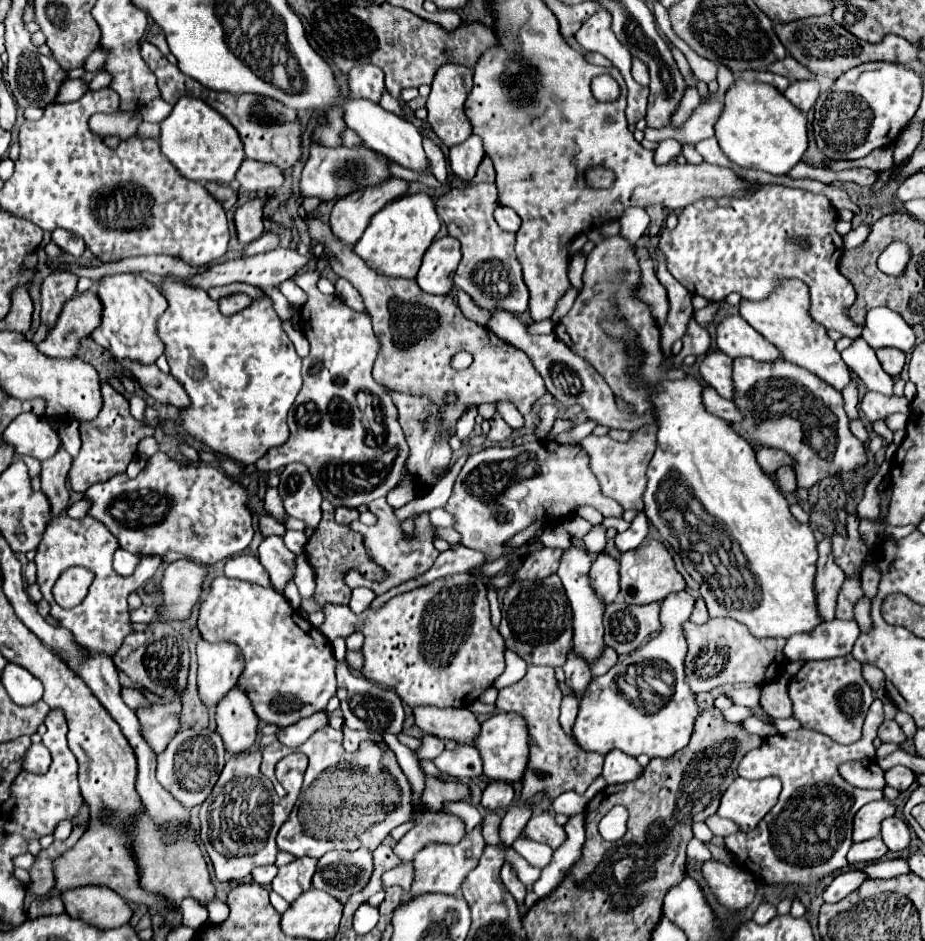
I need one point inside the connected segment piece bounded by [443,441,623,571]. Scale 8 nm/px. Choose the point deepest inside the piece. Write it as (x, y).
(500, 491)

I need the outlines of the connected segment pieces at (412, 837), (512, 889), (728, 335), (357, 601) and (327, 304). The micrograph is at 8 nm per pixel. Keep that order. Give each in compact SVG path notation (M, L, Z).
M427 815L423 823L415 827L393 847L393 853L409 863L415 853L427 847L429 843L459 843L465 835L465 825L457 815Z
M509 863L503 865L501 879L503 879L505 887L509 889L509 893L515 897L515 901L517 901L517 903L523 903L523 899L525 899L525 885L517 879L517 875L513 873L513 867L511 867Z
M741 315L725 317L715 329L717 347L729 357L753 357L759 361L775 361L781 353L759 335Z
M357 587L357 589L353 589L353 597L351 597L349 607L351 607L353 613L361 613L361 611L365 611L371 605L373 599L375 599L375 593L371 589Z
M317 269L303 271L293 277L293 281L307 293L307 301L301 307L301 319L303 333L311 343L311 353L303 359L303 387L287 419L291 437L283 445L267 451L267 455L263 455L263 459L259 459L259 463L255 465L259 471L269 473L293 461L307 463L315 483L321 489L321 495L329 503L333 503L335 507L359 507L369 505L373 499L387 497L387 493L403 481L407 473L405 461L409 457L409 447L403 429L397 423L397 411L391 403L391 397L387 395L385 387L375 383L375 379L371 377L371 369L379 353L379 339L371 329L371 319L363 313L349 309L337 295L323 295L315 285L319 277L321 273Z

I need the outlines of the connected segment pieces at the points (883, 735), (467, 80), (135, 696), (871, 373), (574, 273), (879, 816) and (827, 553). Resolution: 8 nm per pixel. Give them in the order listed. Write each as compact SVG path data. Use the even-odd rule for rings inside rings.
M885 721L881 723L881 727L877 729L877 735L883 743L895 743L895 745L901 745L907 737L905 733L901 731L901 727L895 723L895 721Z
M447 63L447 67L441 67L435 75L435 81L431 85L431 95L427 97L427 121L435 135L447 145L453 147L461 141L465 141L471 135L471 123L463 111L463 103L469 97L473 87L473 71L469 67L459 67Z
M123 687L123 701L133 709L133 711L139 711L139 709L149 709L151 703L143 697L141 691L137 689L127 689Z
M855 339L851 347L847 347L841 353L843 361L847 363L847 367L871 389L883 395L893 395L893 377L887 375L881 367L881 363L877 361L875 351L863 343L863 339Z
M579 251L577 255L571 257L571 263L569 263L569 281L577 291L581 291L583 287L583 279L581 279L583 269L585 269L585 255Z
M873 801L863 805L853 823L853 841L867 841L881 835L881 821L895 815L895 805L891 801Z
M825 537L817 545L817 551L819 551L817 573L815 573L817 613L819 613L821 621L831 621L831 619L835 619L835 595L839 593L839 583L843 583L845 573L833 561L829 537Z

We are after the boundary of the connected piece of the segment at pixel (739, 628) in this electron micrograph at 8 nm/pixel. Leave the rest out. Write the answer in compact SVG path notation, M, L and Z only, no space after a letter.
M709 619L703 625L695 625L691 621L683 623L683 633L689 643L687 653L687 683L695 693L711 691L719 685L735 685L735 683L751 683L751 685L767 685L785 665L785 639L755 639L749 629L735 619Z

